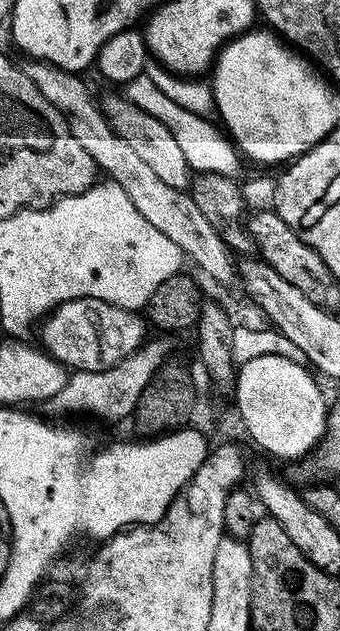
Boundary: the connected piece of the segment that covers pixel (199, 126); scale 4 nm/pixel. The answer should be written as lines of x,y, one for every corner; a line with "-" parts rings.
141,74
135,80
129,81
125,87
126,100
133,105
139,106
141,110
147,111
153,118
159,119
171,131
178,140
179,147
183,150
190,168
194,172
200,173
217,173
225,177
237,175
239,169
239,151
232,140
226,137
226,134
218,127
211,125
208,118
198,113
187,111
179,107
177,103
172,103
163,91
159,91
149,76

